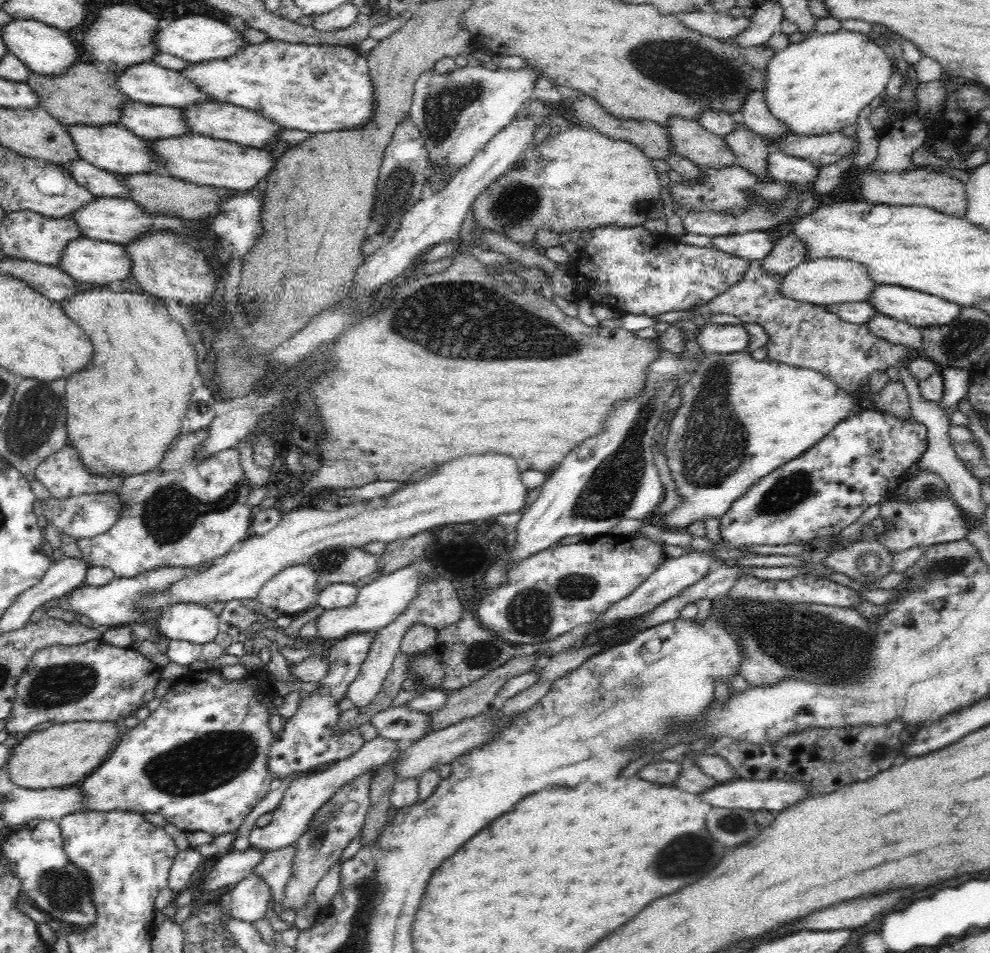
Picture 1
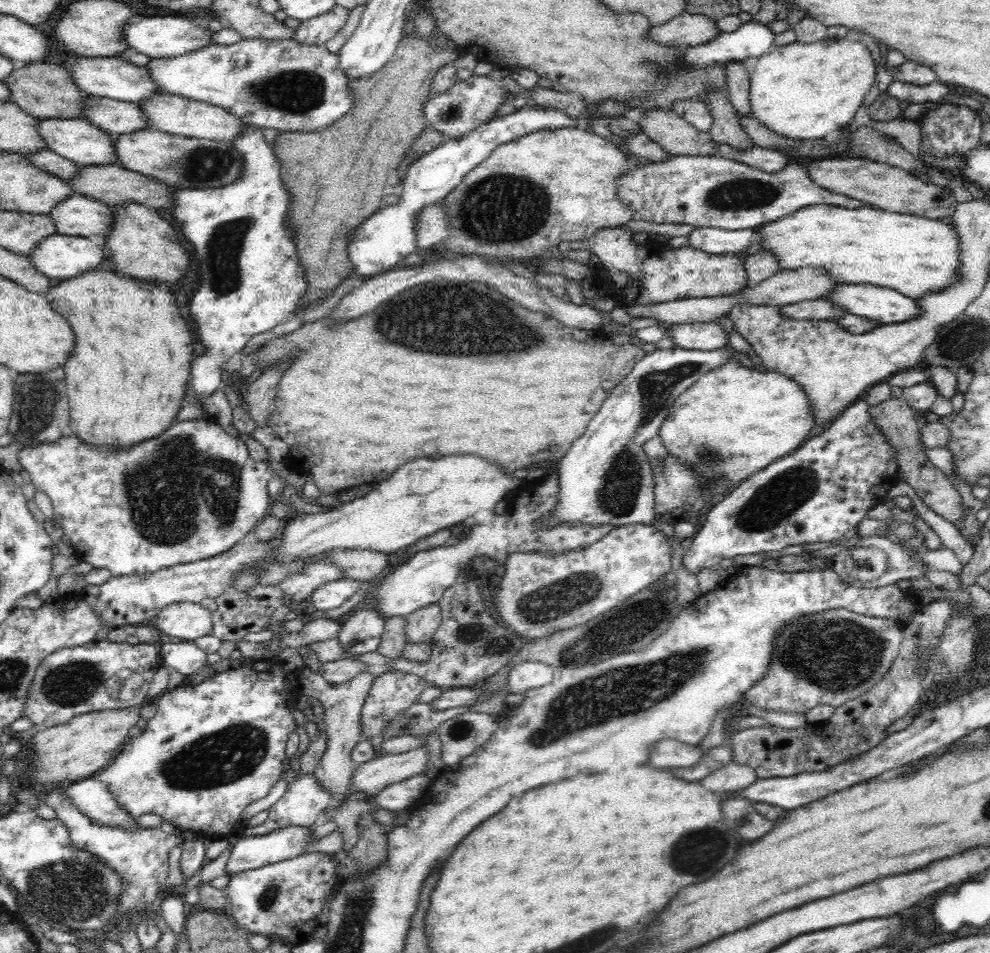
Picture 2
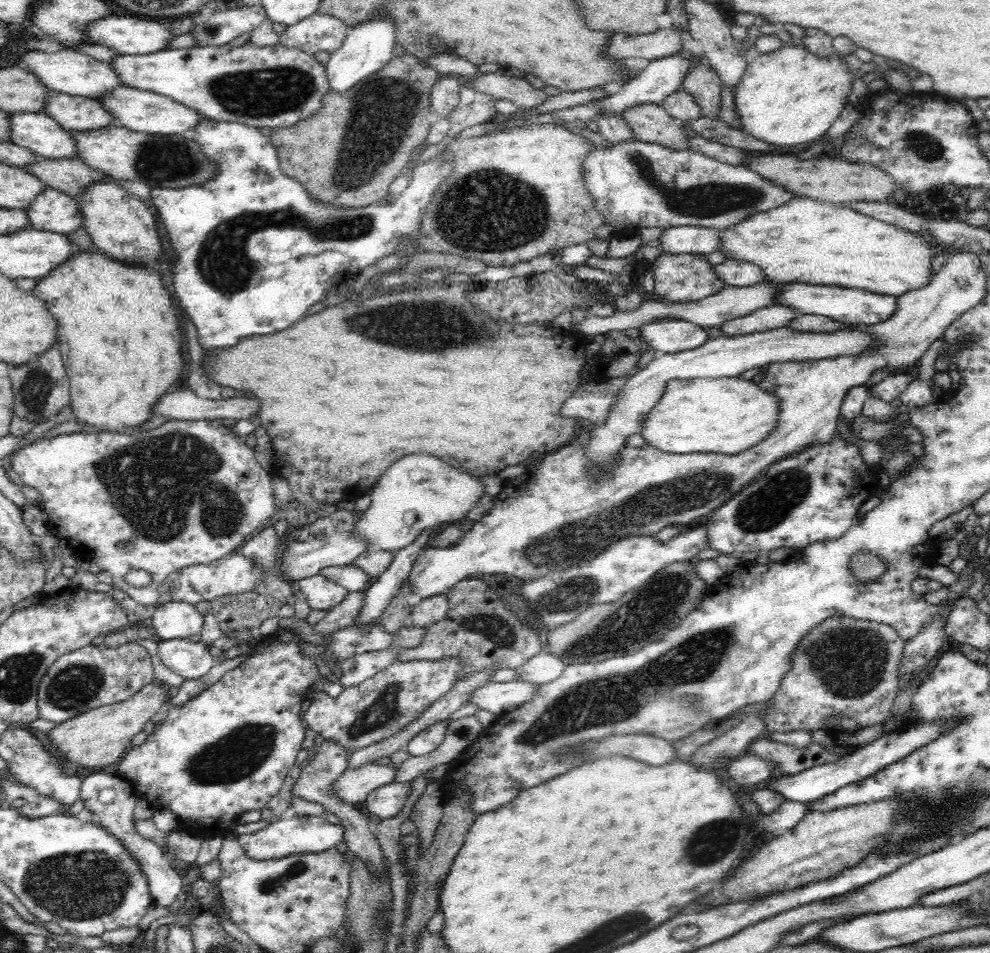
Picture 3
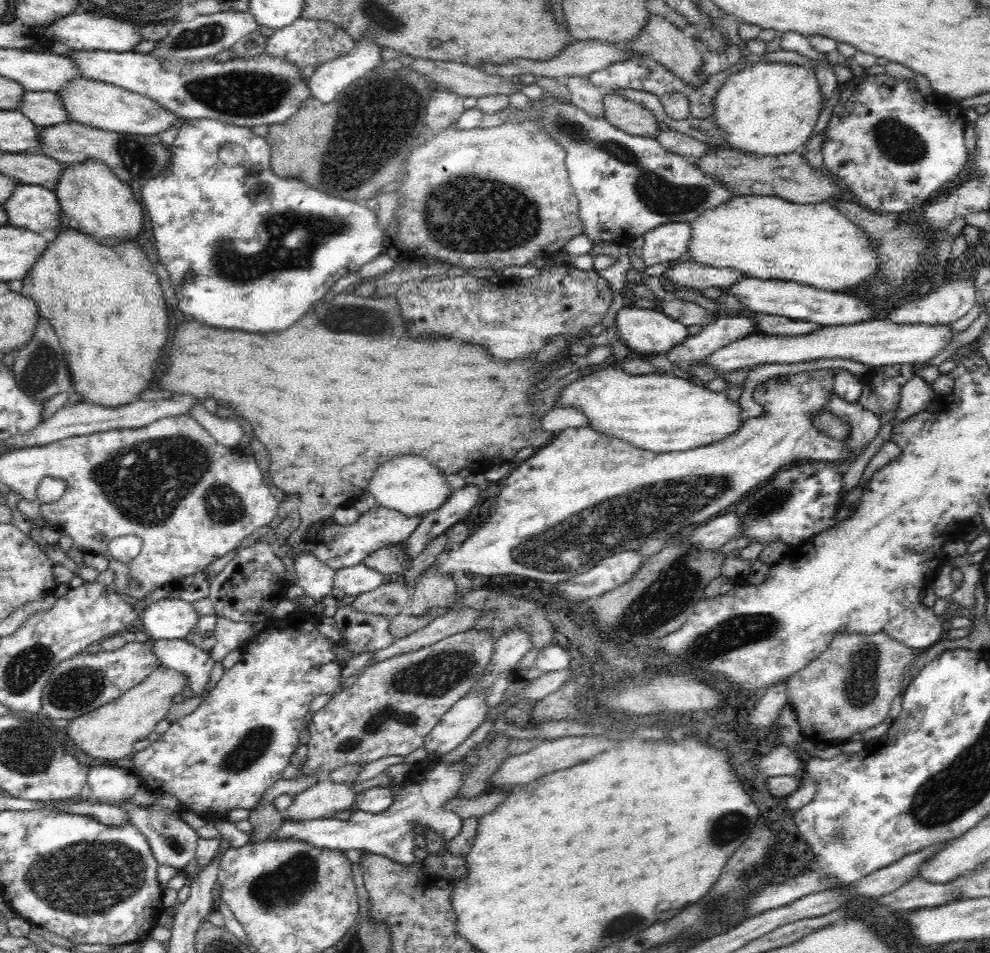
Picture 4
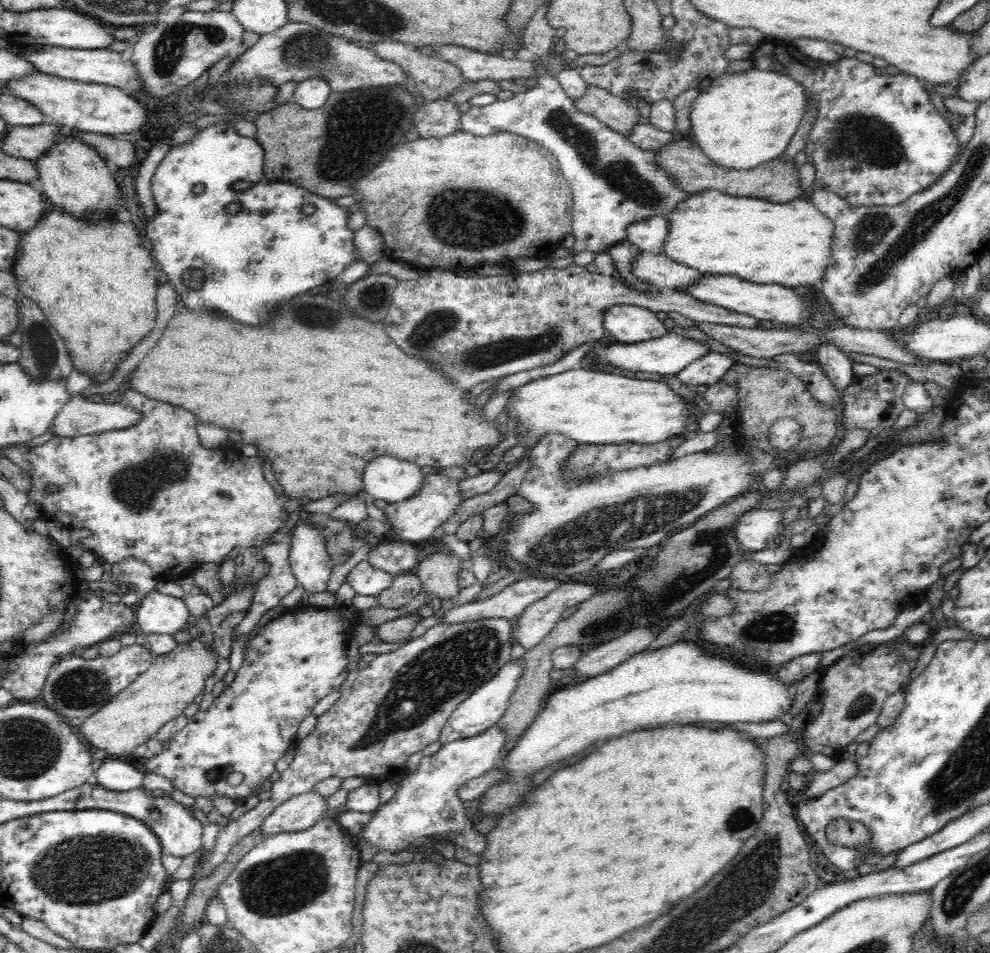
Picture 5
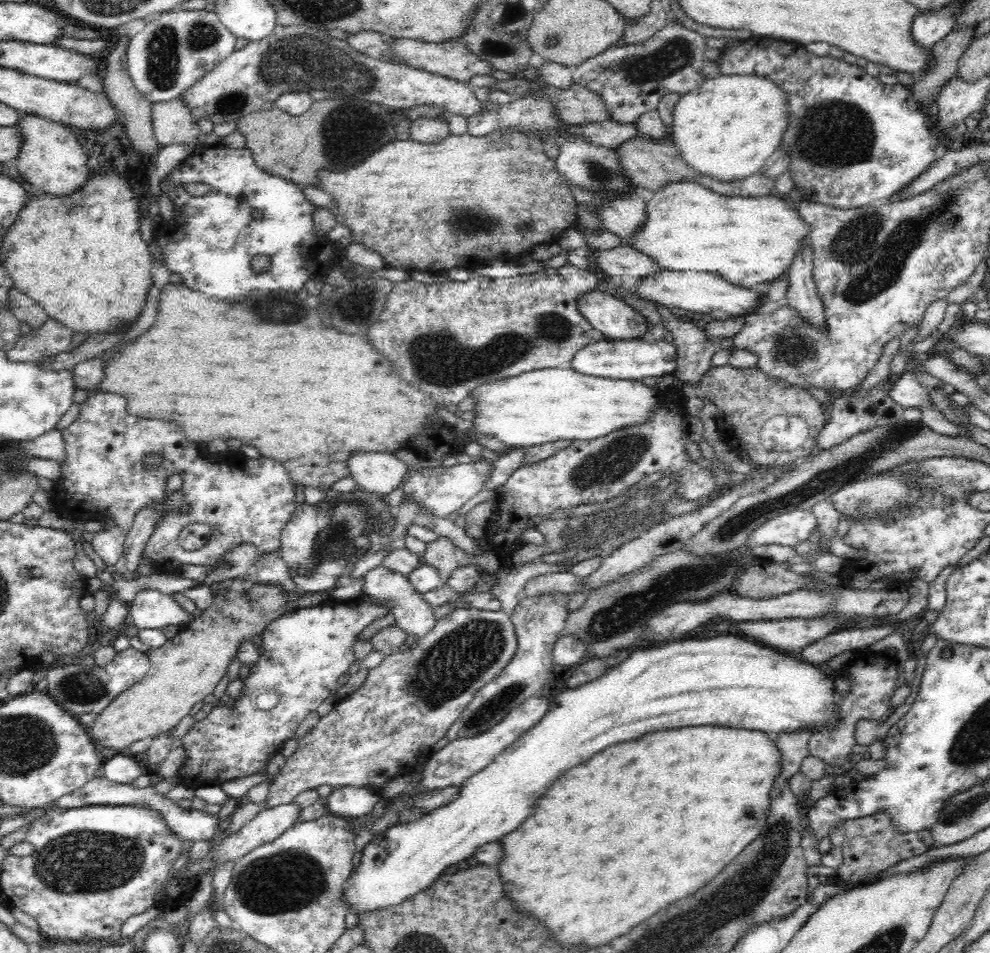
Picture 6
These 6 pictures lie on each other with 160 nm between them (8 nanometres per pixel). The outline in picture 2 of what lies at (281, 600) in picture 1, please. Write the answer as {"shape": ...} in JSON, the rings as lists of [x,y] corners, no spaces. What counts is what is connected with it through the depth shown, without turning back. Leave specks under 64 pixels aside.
{"shape":[[[318,562],[318,564],[310,564],[300,571],[296,576],[290,576],[288,580],[280,583],[277,588],[283,590],[283,593],[293,600],[300,602],[306,596],[310,597],[312,590],[326,584],[338,580],[344,580],[344,572],[334,564],[328,562]]]}

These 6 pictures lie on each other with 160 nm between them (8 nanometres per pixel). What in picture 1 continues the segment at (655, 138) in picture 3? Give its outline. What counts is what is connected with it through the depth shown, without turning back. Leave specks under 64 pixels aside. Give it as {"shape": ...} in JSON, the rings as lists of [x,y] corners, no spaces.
{"shape":[[[668,116],[668,126],[664,126],[674,152],[690,159],[696,166],[726,168],[737,164],[732,149],[725,144],[722,137],[705,130],[696,120]]]}

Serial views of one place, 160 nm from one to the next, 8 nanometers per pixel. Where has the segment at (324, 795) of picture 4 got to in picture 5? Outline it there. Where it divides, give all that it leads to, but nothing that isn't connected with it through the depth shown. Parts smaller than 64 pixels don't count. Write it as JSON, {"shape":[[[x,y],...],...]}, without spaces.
{"shape":[[[314,791],[290,798],[264,818],[257,829],[261,833],[260,840],[280,833],[300,832],[310,828],[322,816],[326,816],[324,806],[326,798]]]}

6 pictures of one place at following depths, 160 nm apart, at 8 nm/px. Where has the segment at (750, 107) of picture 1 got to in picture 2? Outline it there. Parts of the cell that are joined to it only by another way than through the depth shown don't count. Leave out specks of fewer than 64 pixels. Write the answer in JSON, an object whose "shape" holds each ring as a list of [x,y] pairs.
{"shape":[[[740,60],[725,62],[725,82],[727,96],[733,108],[739,114],[750,116],[749,89],[750,74]]]}

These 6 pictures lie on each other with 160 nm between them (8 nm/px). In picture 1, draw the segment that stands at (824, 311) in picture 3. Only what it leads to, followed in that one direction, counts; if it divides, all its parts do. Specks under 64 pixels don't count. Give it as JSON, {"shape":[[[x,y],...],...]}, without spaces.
{"shape":[[[875,284],[874,290],[866,296],[866,301],[876,309],[876,314],[888,316],[888,318],[904,322],[907,325],[919,329],[948,324],[950,320],[954,320],[954,318],[958,316],[958,312],[960,312],[961,309],[961,306],[948,302],[948,299],[938,298],[920,291],[905,289],[902,286],[894,285]]]}

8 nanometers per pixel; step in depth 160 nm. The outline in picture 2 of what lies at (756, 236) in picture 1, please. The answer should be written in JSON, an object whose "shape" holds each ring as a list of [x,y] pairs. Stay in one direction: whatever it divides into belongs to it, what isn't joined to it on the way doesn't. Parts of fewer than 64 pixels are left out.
{"shape":[[[694,227],[688,232],[684,246],[713,255],[736,255],[746,250],[754,236],[754,229],[724,230],[714,227]]]}

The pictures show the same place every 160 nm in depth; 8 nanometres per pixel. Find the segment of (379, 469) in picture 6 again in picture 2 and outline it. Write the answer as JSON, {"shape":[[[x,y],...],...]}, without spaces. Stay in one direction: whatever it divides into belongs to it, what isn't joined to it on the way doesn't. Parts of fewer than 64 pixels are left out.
{"shape":[[[448,456],[448,458],[416,458],[404,466],[400,466],[388,480],[380,482],[372,492],[364,498],[356,498],[337,509],[316,508],[309,515],[299,514],[291,517],[283,524],[281,537],[282,550],[278,552],[280,563],[288,563],[297,559],[313,558],[318,554],[335,549],[363,549],[396,556],[412,546],[417,540],[430,536],[439,530],[454,526],[468,517],[474,517],[478,524],[488,524],[494,516],[494,506],[502,500],[502,496],[513,493],[522,480],[512,478],[502,472],[498,464],[486,462],[478,456]]]}

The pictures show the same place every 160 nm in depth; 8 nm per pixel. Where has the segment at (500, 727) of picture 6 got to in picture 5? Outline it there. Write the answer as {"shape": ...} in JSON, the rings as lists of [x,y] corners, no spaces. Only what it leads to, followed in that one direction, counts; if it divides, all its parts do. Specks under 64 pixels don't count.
{"shape":[[[493,726],[480,734],[452,740],[442,745],[436,754],[425,756],[418,770],[409,773],[395,790],[394,796],[379,805],[376,816],[358,836],[363,836],[380,851],[386,850],[394,854],[410,846],[416,838],[439,834],[449,838],[458,849],[482,856],[487,849],[487,837],[473,829],[456,790],[465,782],[486,774],[498,764],[506,735],[505,730]]]}

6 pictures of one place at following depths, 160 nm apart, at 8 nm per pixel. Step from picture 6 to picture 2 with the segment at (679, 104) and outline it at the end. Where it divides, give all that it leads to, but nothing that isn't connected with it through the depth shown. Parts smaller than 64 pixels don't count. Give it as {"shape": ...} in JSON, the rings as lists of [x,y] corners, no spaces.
{"shape":[[[840,39],[805,45],[797,40],[773,47],[758,58],[756,69],[750,78],[749,104],[750,116],[756,117],[772,133],[792,141],[824,140],[836,135],[841,126],[854,118],[854,113],[864,101],[873,82],[875,82],[875,61],[867,47],[858,41]]]}

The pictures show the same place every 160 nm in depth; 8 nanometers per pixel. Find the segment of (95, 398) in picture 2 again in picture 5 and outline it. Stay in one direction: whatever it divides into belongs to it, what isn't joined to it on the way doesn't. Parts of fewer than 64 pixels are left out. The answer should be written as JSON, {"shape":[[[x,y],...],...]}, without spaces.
{"shape":[[[58,208],[44,212],[32,228],[18,233],[18,250],[10,272],[16,277],[19,292],[35,300],[49,324],[60,333],[74,368],[97,376],[97,382],[110,378],[116,364],[126,358],[156,322],[156,289],[162,276],[138,233],[132,221],[119,221],[116,211],[109,211],[98,221],[86,221]]]}

